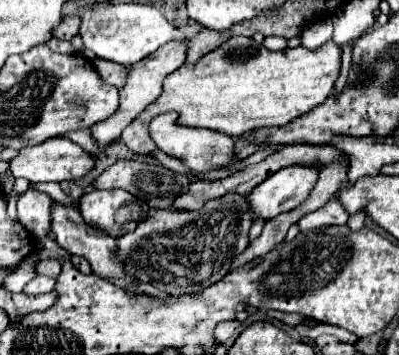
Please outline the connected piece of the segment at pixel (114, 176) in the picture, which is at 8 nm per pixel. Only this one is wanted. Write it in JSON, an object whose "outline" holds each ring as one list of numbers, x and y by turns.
{"outline":[[117,161,109,169,105,169,93,183,95,189,125,189,155,209,169,209,171,201,175,201,175,197,179,197,179,193,183,193,187,185,189,179,173,173,171,169,165,169,161,163,155,161]]}

